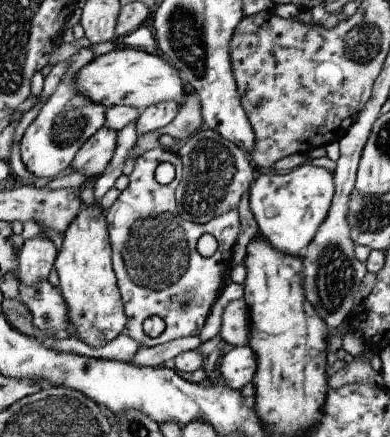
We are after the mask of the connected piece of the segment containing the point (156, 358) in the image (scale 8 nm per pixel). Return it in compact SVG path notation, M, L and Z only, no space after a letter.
M194 336L175 339L170 343L154 347L141 346L128 363L136 367L158 367L159 364L165 364L167 360L174 360L182 352L197 349L201 343L202 340L198 336Z

